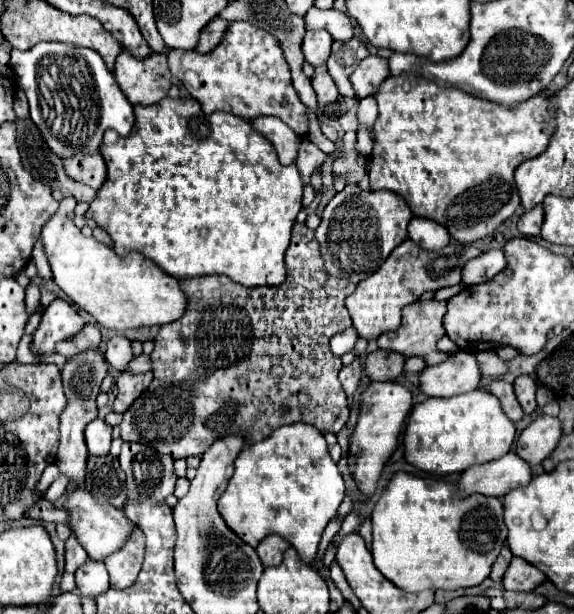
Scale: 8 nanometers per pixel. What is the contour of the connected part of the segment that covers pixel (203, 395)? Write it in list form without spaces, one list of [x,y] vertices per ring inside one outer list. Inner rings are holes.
[[[300,223],[294,225],[286,251],[286,281],[282,285],[248,289],[232,283],[226,275],[208,275],[184,279],[180,287],[188,299],[186,311],[182,319],[158,329],[154,351],[150,353],[154,381],[122,415],[120,437],[124,441],[152,445],[158,453],[166,453],[172,459],[186,459],[192,455],[200,457],[216,439],[238,431],[246,431],[246,441],[252,445],[274,429],[296,421],[314,425],[320,433],[338,433],[344,427],[348,421],[348,401],[338,381],[342,361],[332,355],[328,341],[334,333],[352,327],[344,299],[354,293],[356,285],[324,273],[312,229]],[[198,341],[206,341],[206,359],[200,353]]]

